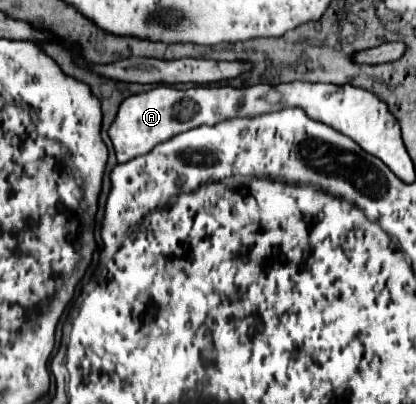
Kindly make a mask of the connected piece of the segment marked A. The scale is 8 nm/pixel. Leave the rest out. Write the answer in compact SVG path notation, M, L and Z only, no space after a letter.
M255 84L255 86L249 86L249 88L231 88L231 86L193 86L189 90L177 90L173 86L157 86L149 92L143 92L143 94L133 94L129 98L125 98L117 110L117 116L113 120L113 124L109 126L107 134L113 142L113 148L115 148L115 156L117 156L117 162L123 164L123 162L129 162L137 156L143 156L147 152L151 152L157 144L181 134L181 132L187 132L189 128L197 128L201 124L217 124L217 122L223 122L227 118L235 118L235 116L259 116L259 114L265 114L265 112L271 112L271 110L277 110L275 104L271 104L265 96L267 92L271 90L269 84Z

